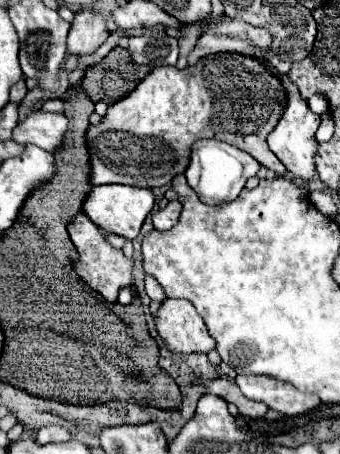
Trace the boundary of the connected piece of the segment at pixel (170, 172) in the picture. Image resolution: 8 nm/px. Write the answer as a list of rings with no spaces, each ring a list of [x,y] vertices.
[[[217,54],[201,58],[185,70],[157,66],[135,92],[107,108],[101,124],[87,128],[91,184],[127,184],[151,190],[169,186],[175,174],[185,172],[191,146],[201,138],[225,140],[283,176],[285,166],[267,146],[267,134],[277,126],[283,110],[285,92],[279,78],[255,58]]]

